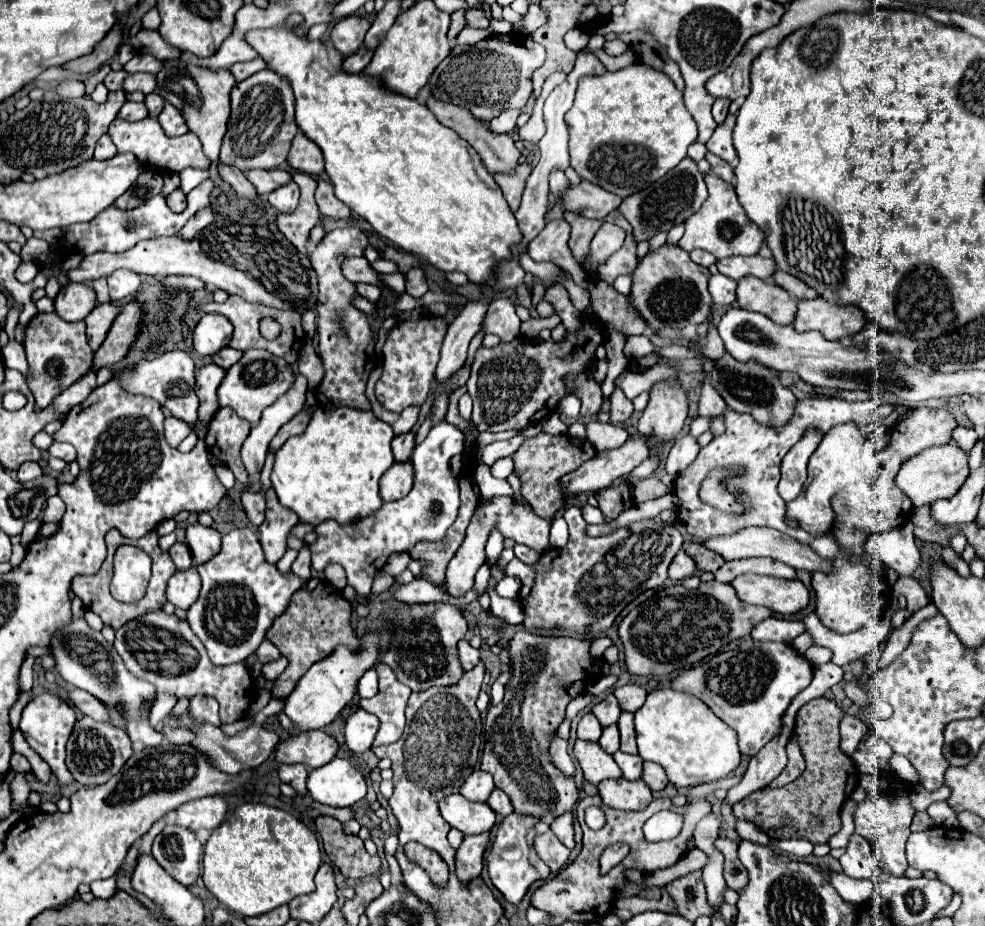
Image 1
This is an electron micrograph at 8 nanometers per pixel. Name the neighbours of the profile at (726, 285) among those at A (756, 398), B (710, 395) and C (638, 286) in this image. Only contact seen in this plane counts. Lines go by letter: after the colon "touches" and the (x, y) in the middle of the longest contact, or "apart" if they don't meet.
A: apart
B: apart
C: touches (709, 291)

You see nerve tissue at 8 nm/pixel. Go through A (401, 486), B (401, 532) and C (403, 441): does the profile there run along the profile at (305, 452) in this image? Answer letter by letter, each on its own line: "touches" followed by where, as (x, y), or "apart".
A: touches (379, 480)
B: touches (351, 522)
C: touches (391, 450)

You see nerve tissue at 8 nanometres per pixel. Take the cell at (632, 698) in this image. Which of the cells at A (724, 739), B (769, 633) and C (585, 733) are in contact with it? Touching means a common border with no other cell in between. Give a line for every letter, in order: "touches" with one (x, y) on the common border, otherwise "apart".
A: touches (645, 701)
B: apart
C: apart

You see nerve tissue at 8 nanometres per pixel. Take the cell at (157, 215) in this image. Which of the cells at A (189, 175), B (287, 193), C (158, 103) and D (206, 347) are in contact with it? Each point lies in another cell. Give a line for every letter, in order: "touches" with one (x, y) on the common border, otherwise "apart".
A: touches (197, 185)
B: apart
C: apart
D: apart

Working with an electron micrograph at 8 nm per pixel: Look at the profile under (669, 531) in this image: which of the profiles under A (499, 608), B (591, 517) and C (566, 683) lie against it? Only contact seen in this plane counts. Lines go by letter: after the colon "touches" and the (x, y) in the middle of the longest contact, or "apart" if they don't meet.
A: touches (522, 610)
B: touches (582, 516)
C: touches (580, 637)

